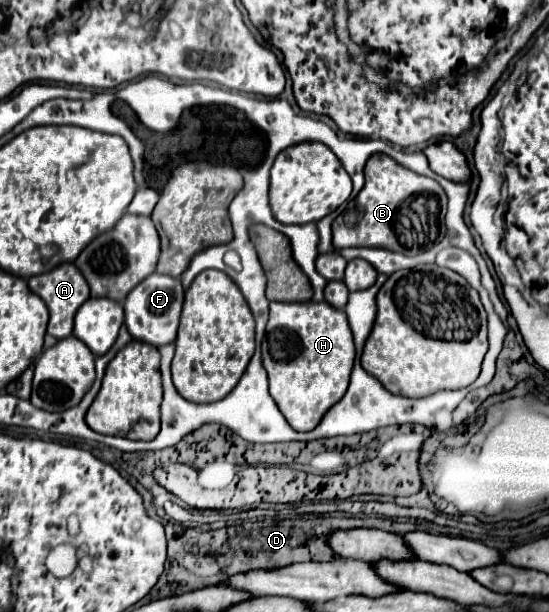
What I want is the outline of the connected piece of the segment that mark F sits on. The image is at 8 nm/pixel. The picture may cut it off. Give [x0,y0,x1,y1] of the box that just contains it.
[123,273,183,347]

